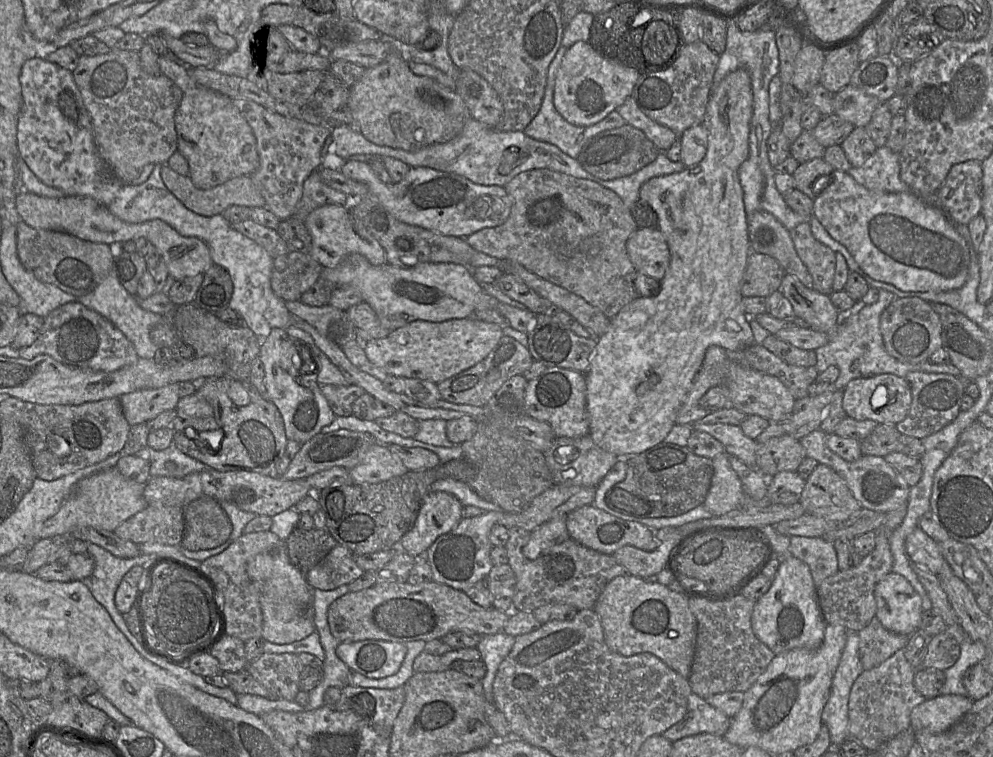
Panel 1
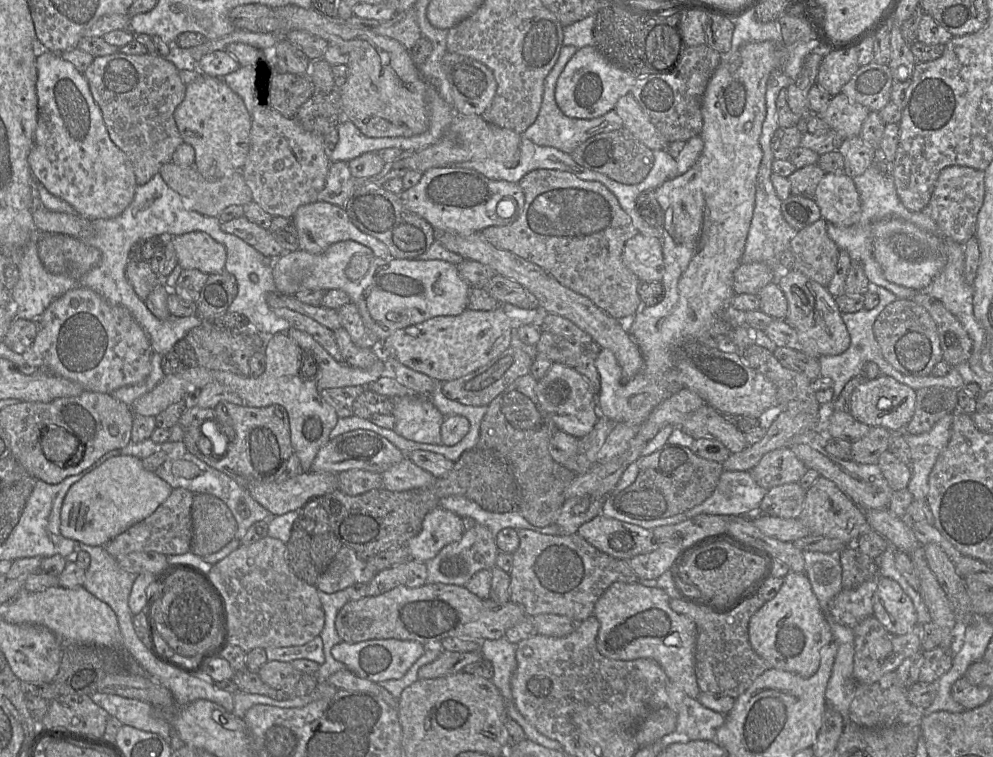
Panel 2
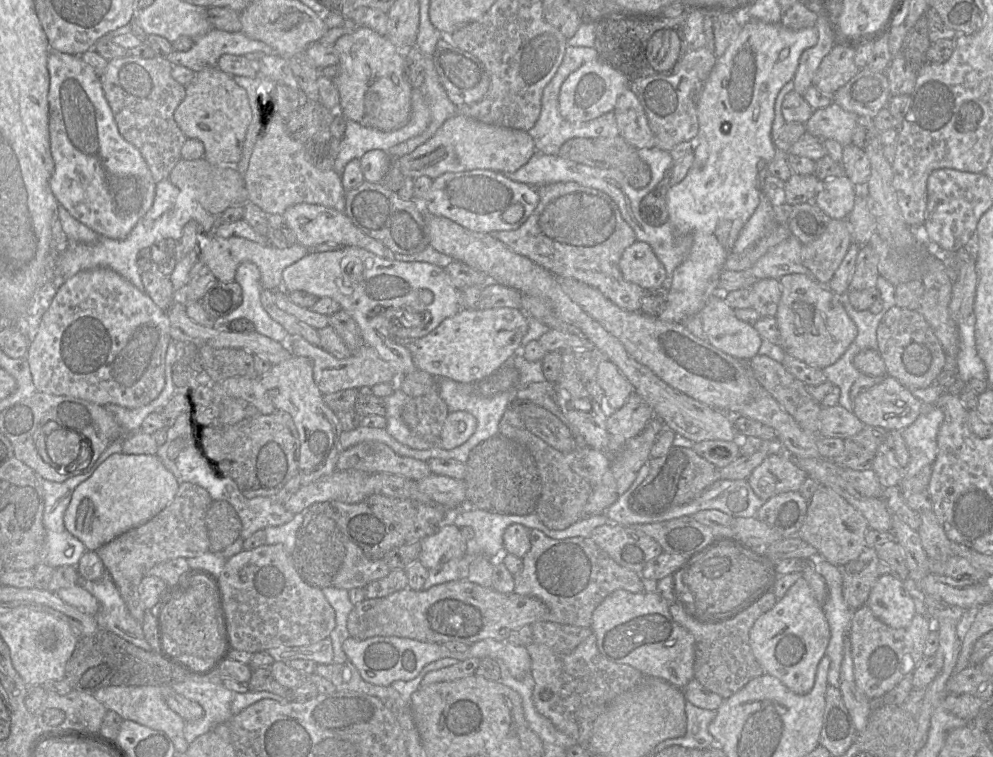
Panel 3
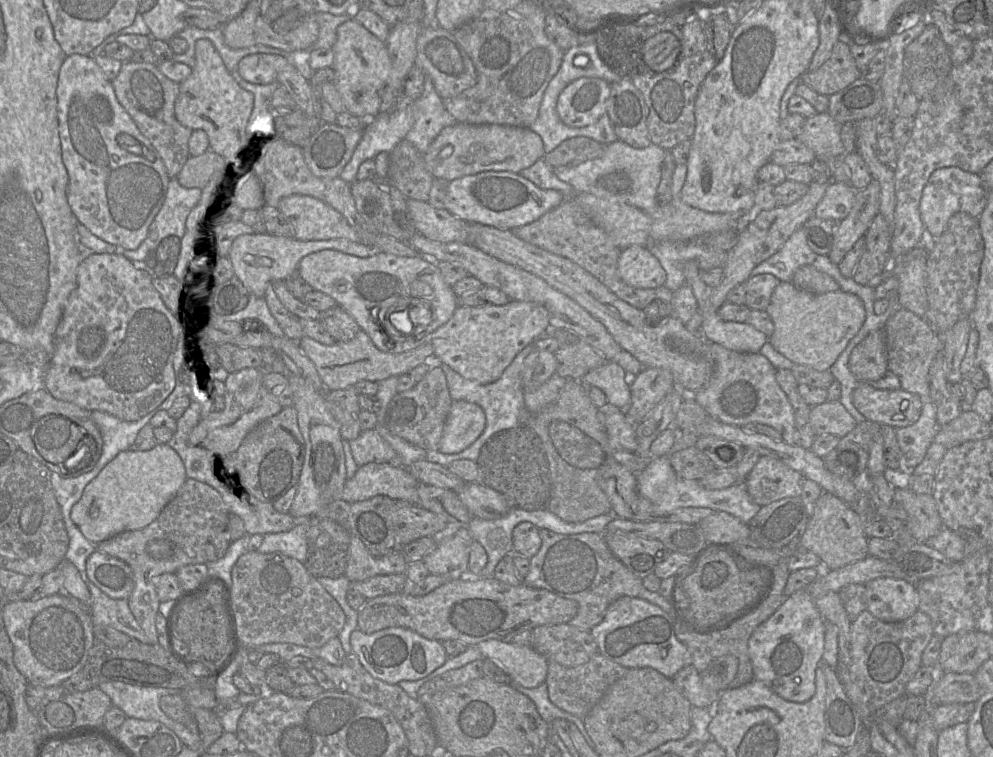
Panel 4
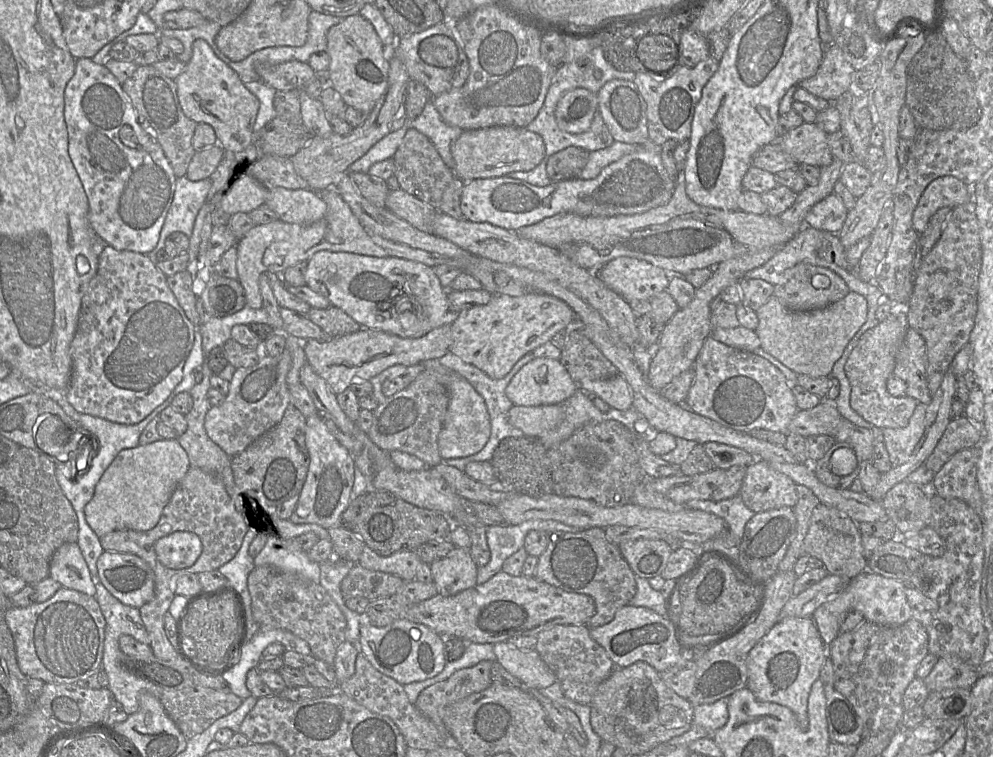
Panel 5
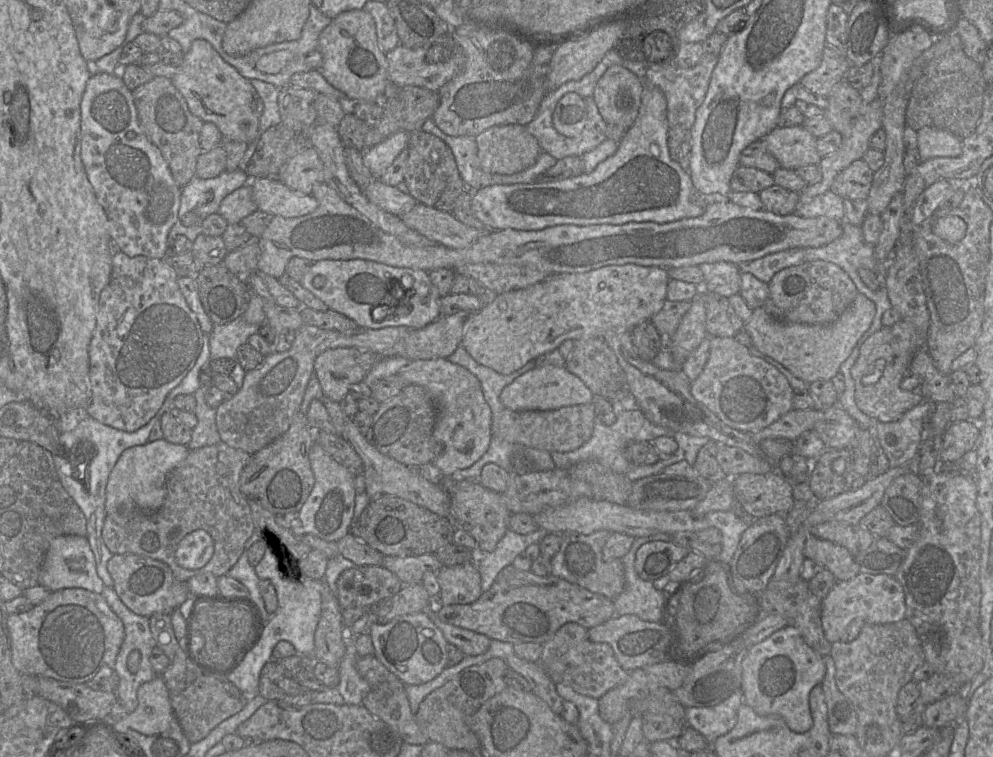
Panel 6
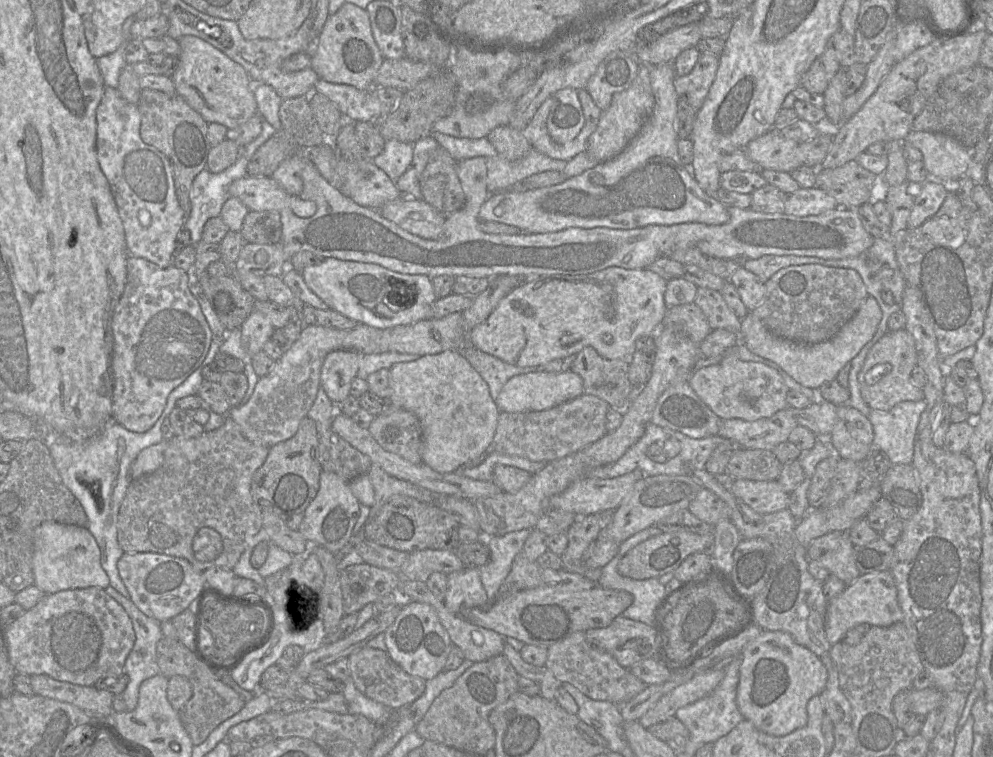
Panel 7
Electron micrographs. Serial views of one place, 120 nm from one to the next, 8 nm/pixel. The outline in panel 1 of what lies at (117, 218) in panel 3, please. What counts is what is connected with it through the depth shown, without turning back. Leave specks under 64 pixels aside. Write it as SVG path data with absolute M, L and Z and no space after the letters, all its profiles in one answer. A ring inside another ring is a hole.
M28 59L21 69L20 83L23 104L17 126L19 157L47 186L62 190L66 196L90 197L108 207L122 187L129 184L123 184L98 154L94 143L91 117L74 81L73 72L45 59Z

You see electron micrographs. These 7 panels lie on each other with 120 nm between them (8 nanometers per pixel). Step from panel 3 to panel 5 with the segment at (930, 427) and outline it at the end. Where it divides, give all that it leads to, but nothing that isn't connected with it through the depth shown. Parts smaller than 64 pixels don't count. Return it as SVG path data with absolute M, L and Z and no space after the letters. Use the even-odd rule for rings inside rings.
M918 403L907 426L882 430L892 467L904 464L924 435L928 406Z

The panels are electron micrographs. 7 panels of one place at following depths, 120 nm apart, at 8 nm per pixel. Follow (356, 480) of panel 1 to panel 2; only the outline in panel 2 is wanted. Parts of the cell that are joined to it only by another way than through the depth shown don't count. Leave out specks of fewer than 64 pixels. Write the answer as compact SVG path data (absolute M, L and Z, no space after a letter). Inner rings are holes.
M408 456L381 474L383 487L390 491L405 491L431 485L436 478L416 465Z

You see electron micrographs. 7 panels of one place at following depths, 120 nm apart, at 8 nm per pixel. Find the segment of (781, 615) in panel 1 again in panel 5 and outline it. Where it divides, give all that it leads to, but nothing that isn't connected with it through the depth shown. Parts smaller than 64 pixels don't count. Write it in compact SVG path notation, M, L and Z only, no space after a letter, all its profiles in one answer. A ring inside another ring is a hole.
M812 617L779 619L750 650L747 657L747 688L757 700L788 707L802 730L807 730L807 702L826 658L826 644Z

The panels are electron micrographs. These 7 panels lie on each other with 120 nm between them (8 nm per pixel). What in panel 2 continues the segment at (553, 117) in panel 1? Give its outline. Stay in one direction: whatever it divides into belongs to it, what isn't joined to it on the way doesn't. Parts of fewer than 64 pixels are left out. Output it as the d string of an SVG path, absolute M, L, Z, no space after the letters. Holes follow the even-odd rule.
M563 46L561 48L559 57L544 80L544 91L542 97L542 103L540 110L535 121L521 134L539 146L549 146L554 147L566 154L571 154L571 152L582 142L588 138L600 134L602 132L610 132L613 130L618 130L623 127L621 118L617 115L615 110L611 110L606 114L593 118L593 119L577 119L570 118L564 115L555 101L555 86L556 82L564 70L568 61L577 52L578 48L574 46Z

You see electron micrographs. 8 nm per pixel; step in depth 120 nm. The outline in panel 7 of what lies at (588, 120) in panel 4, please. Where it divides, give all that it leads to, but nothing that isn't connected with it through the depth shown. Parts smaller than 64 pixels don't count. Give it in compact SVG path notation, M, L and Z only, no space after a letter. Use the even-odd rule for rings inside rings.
M564 88L553 96L554 104L547 118L547 129L552 140L565 144L573 140L584 125L584 114L577 90Z

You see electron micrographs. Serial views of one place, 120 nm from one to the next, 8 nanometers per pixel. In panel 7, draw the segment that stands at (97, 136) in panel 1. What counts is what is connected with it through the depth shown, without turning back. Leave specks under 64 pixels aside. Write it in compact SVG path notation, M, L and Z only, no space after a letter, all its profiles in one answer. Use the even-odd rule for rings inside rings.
M142 89L137 104L142 141L162 152L170 161L176 195L187 217L191 211L190 191L195 177L207 167L211 144L207 138L208 123L178 94L168 95L158 90Z

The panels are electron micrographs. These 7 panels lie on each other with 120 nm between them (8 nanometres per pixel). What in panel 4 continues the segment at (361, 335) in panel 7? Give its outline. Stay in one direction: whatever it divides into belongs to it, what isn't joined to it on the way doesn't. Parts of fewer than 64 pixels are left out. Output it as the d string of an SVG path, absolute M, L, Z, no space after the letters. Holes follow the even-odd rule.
M246 368L229 375L226 381L225 408L211 412L201 419L189 434L188 444L201 446L218 457L235 452L247 434L264 420L277 415L283 407L263 384L263 375L270 373L259 368Z

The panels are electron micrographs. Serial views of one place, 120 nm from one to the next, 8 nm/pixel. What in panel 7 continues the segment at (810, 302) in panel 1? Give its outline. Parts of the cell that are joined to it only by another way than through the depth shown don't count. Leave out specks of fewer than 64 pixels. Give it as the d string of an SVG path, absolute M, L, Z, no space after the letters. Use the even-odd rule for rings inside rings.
M869 295L854 317L834 337L817 345L804 345L773 335L752 312L749 312L741 319L739 340L752 353L778 364L799 384L818 390L824 382L836 379L839 371L873 338L881 318L882 311L878 302Z

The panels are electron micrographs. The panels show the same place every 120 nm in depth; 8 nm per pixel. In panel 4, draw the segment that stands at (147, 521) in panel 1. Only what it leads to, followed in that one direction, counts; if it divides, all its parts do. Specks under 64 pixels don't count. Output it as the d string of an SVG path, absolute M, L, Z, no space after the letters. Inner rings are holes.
M187 478L177 495L149 525L139 530L120 533L96 545L96 550L118 558L130 566L134 588L127 599L128 605L150 644L159 644L155 622L161 603L153 585L153 578L165 573L176 573L185 565L206 564L223 558L232 543L228 528L229 514L221 494L216 489Z

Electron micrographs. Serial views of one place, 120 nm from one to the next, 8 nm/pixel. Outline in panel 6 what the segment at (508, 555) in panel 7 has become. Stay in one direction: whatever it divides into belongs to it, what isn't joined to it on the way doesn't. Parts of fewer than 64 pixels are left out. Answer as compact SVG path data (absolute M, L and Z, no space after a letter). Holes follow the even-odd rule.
M542 528L529 534L520 534L508 529L495 550L487 554L477 554L476 566L481 575L482 593L491 588L504 567L511 565L529 545L539 543L547 533L548 531Z

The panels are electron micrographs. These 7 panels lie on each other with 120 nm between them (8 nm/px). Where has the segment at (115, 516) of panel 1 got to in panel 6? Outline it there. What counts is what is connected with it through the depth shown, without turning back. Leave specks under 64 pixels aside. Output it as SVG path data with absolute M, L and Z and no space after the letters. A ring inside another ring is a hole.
M160 439L124 450L110 472L106 486L106 514L119 508L137 508L142 512L156 512L166 498L166 479L189 454L186 445Z

